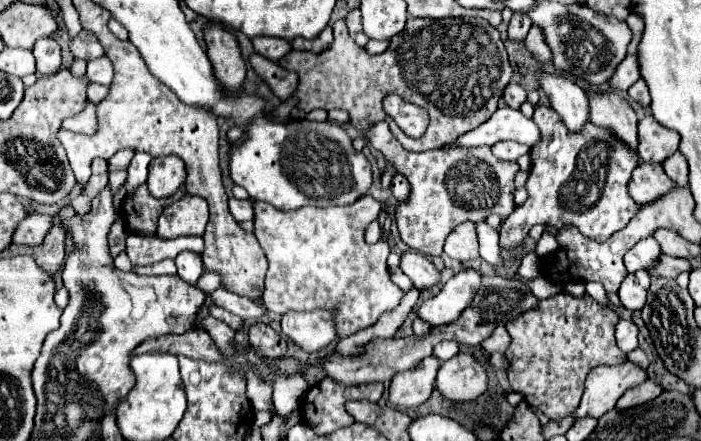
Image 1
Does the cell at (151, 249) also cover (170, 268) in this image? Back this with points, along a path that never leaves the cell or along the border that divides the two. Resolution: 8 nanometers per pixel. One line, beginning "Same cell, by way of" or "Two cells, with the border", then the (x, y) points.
Two cells, with the border (134, 267), (153, 265), (154, 263), (158, 263), (158, 261), (169, 258), (174, 259)

